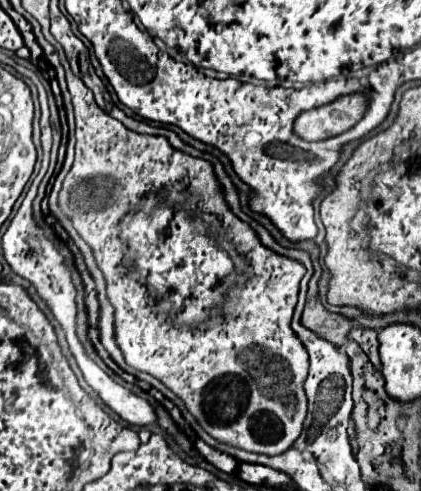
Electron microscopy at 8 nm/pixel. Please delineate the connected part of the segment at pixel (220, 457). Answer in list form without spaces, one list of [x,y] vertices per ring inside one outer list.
[[[192,436],[192,440],[194,440],[198,452],[200,452],[210,464],[214,464],[218,470],[228,472],[228,474],[234,474],[234,472],[238,470],[238,464],[240,464],[240,462],[238,462],[234,456],[228,456],[228,454],[224,454],[224,452],[218,452],[216,448],[208,446],[208,444],[206,444],[204,440],[200,440],[198,436]]]

